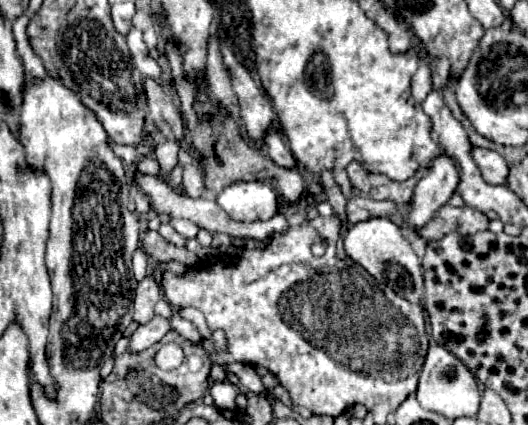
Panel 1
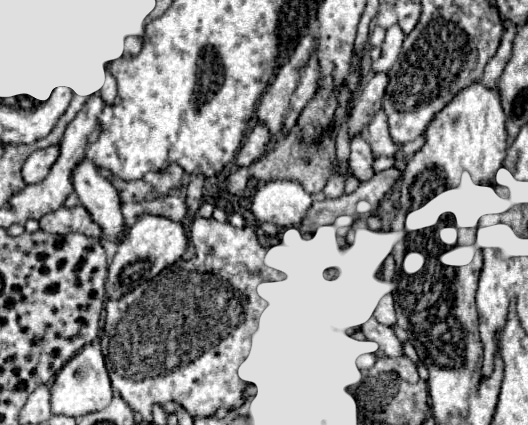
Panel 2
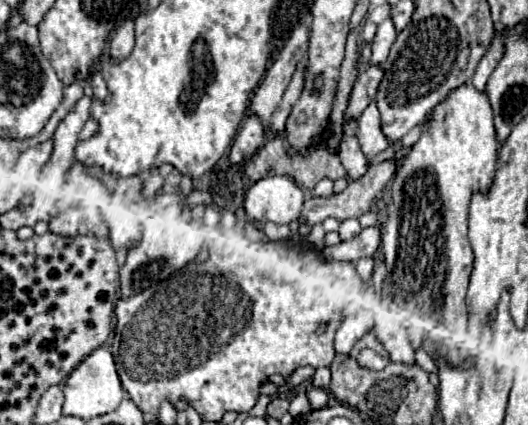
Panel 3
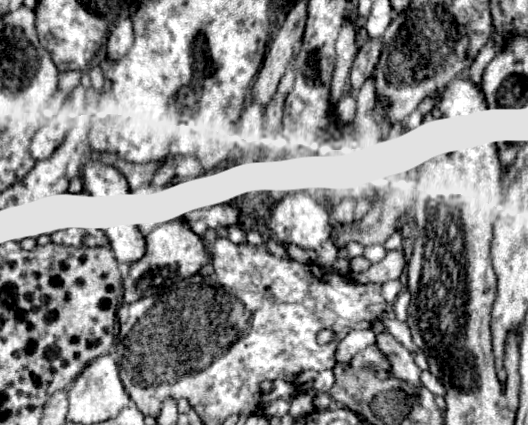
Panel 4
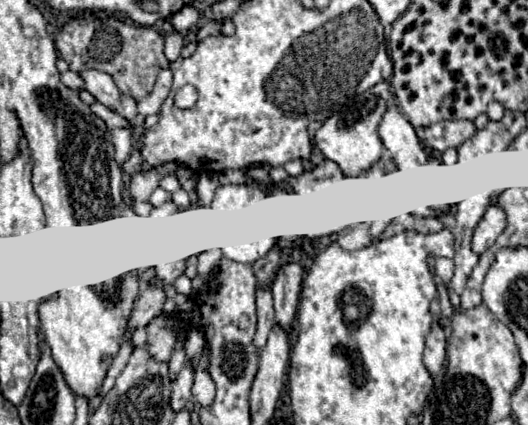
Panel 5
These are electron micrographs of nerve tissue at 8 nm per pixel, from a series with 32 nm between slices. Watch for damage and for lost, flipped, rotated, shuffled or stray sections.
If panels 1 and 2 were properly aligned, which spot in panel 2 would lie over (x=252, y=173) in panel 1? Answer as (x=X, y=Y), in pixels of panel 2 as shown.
(x=275, y=173)

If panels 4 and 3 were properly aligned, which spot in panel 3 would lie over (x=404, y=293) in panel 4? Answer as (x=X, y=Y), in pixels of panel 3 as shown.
(x=381, y=270)

